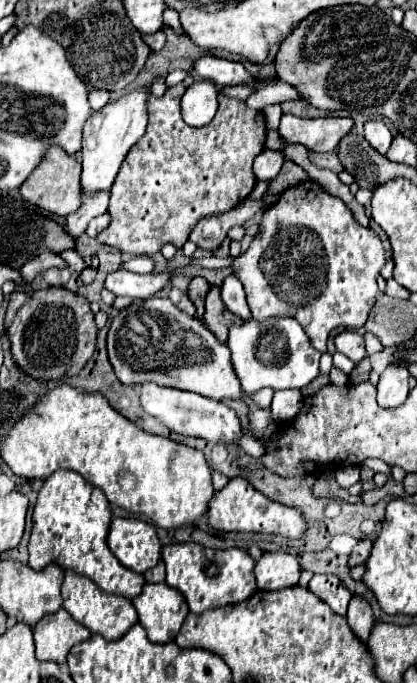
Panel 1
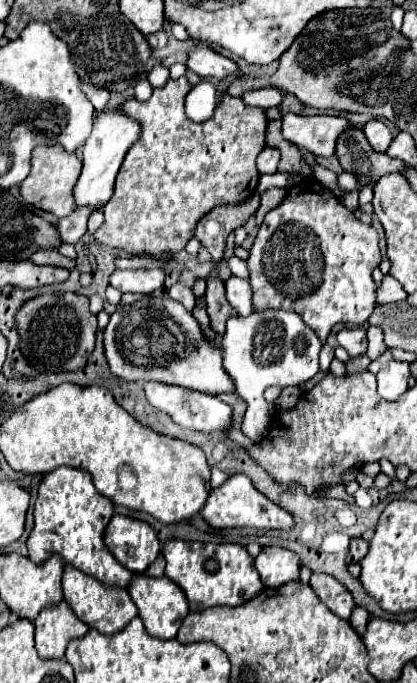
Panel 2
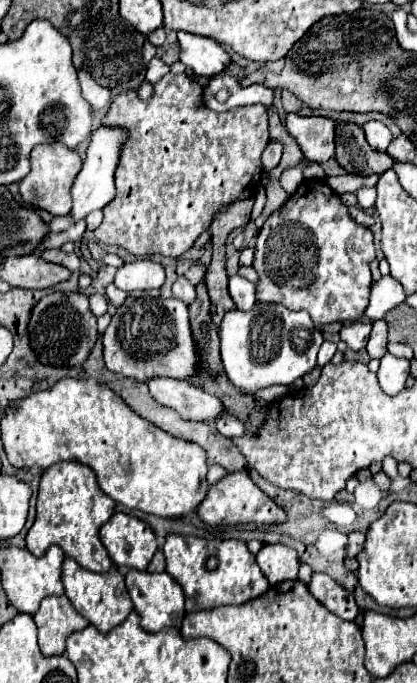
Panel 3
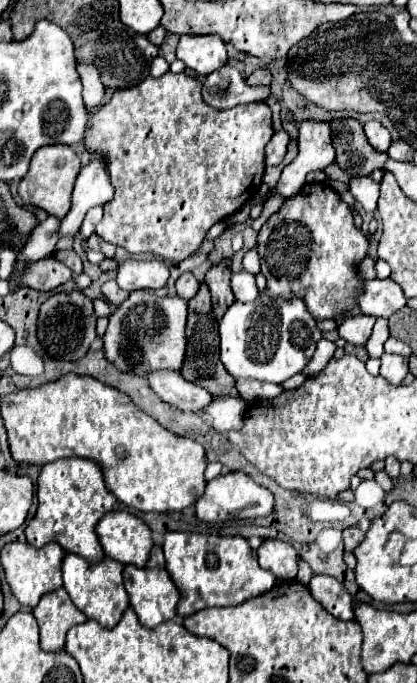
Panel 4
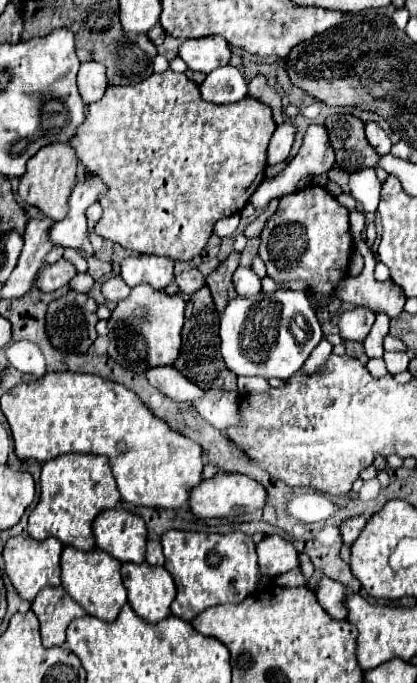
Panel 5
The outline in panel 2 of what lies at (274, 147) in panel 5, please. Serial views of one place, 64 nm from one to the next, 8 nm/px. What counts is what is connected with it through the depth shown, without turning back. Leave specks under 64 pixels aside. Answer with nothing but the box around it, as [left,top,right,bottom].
[256,148,280,174]

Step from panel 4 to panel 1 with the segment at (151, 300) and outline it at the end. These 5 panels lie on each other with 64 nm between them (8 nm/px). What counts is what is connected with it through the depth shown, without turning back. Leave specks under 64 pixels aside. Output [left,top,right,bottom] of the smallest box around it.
[108,298,244,400]

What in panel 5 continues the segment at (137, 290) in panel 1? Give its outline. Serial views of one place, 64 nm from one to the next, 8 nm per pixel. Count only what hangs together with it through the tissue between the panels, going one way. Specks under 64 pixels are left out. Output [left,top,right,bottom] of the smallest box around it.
[120,256,174,290]

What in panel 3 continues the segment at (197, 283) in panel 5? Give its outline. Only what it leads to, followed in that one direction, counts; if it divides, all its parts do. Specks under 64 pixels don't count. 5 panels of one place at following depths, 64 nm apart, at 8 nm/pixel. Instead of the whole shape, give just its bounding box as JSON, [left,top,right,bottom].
[172,278,196,306]

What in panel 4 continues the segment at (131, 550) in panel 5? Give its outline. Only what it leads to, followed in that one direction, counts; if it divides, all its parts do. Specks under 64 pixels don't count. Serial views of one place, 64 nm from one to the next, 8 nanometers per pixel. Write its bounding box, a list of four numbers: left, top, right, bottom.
[96,512,154,568]

